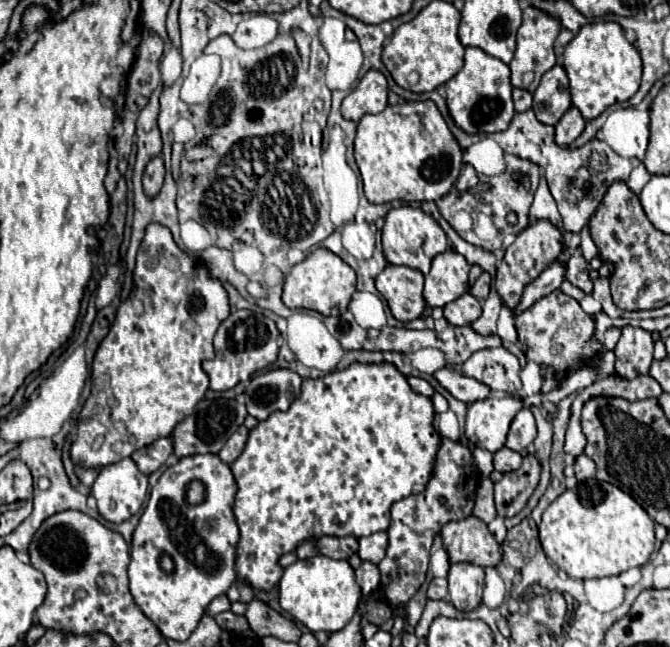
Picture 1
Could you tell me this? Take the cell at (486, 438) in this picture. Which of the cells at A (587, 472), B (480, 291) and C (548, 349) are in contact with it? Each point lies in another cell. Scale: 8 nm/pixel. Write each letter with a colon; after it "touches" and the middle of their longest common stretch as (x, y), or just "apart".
A: apart
B: apart
C: apart

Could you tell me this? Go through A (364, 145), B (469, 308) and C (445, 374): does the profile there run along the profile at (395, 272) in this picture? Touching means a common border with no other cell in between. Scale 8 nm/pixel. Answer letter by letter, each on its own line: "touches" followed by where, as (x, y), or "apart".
A: apart
B: apart
C: apart

